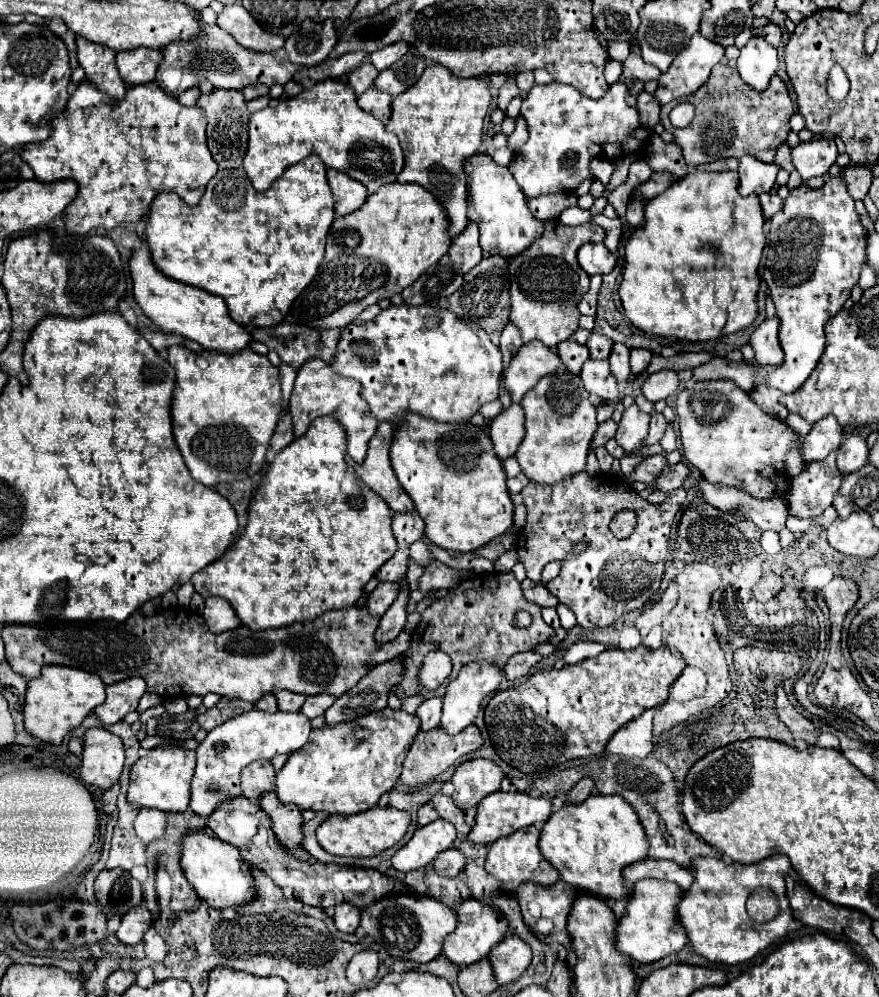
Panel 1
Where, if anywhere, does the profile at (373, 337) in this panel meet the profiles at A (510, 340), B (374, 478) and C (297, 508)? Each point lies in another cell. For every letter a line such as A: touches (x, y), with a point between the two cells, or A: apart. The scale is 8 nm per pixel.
A: touches (501, 355)
B: touches (387, 421)
C: apart

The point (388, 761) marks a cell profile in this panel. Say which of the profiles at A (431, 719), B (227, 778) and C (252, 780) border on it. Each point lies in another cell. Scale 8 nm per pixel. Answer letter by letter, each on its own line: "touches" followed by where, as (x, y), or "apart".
A: touches (419, 721)
B: touches (305, 743)
C: touches (274, 780)

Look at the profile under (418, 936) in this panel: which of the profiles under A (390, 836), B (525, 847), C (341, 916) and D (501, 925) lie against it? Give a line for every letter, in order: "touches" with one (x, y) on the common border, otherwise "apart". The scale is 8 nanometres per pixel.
A: apart
B: apart
C: touches (360, 919)
D: touches (451, 932)

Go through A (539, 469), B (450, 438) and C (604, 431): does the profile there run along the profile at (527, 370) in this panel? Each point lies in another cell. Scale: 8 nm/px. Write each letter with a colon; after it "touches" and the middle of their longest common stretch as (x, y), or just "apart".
A: touches (539, 381)
B: apart
C: apart

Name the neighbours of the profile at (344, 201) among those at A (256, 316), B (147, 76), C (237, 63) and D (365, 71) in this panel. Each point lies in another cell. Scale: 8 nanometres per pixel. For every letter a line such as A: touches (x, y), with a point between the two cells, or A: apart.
A: touches (331, 192)
B: apart
C: apart
D: apart

